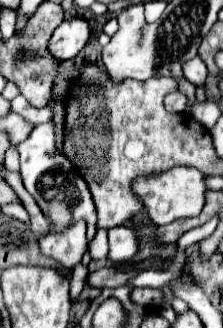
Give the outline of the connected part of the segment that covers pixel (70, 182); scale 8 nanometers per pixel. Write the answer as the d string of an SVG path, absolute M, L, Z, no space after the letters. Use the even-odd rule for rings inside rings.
M47 122L47 124L35 126L31 136L23 144L19 144L17 150L19 150L23 184L27 188L27 192L39 204L45 218L51 220L53 230L59 232L59 230L65 230L69 224L73 224L77 220L85 220L87 222L87 238L93 238L95 222L97 222L97 210L95 210L95 204L93 204L93 196L89 192L89 186L85 184L85 178L73 166L69 156L65 156L63 152L57 152L55 124ZM43 174L53 174L55 176L55 182L57 182L55 188L43 188L41 186L41 176Z

